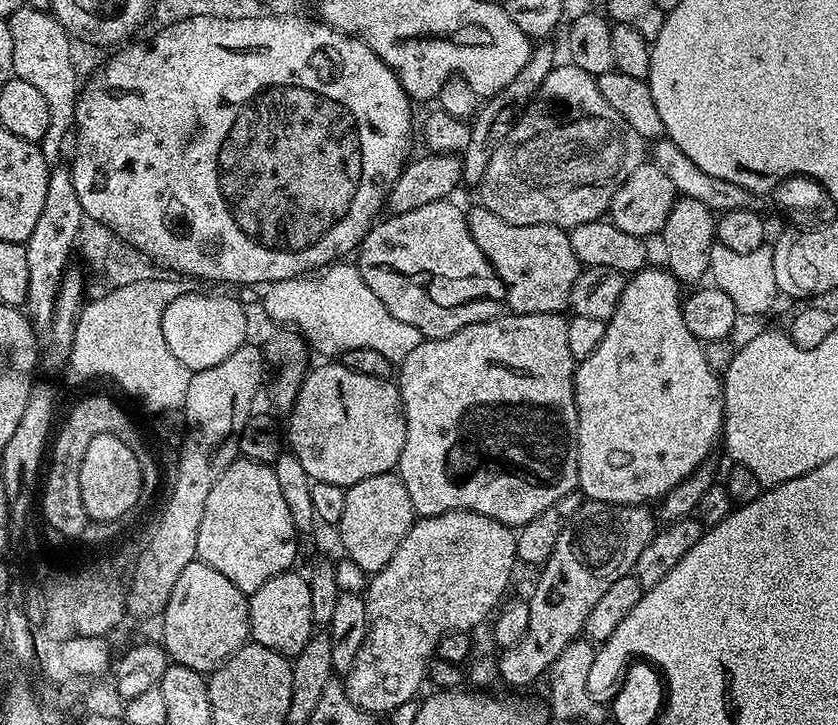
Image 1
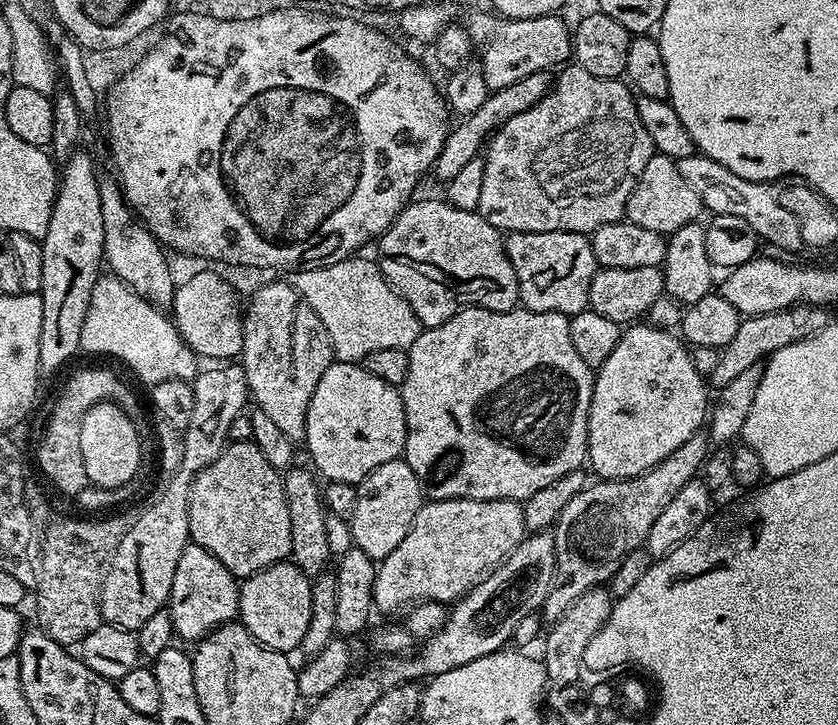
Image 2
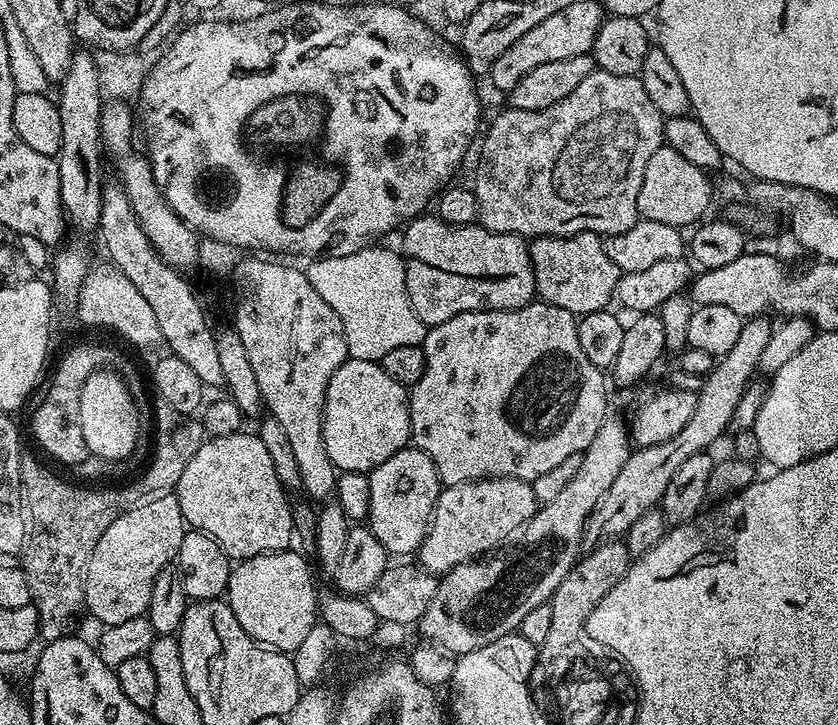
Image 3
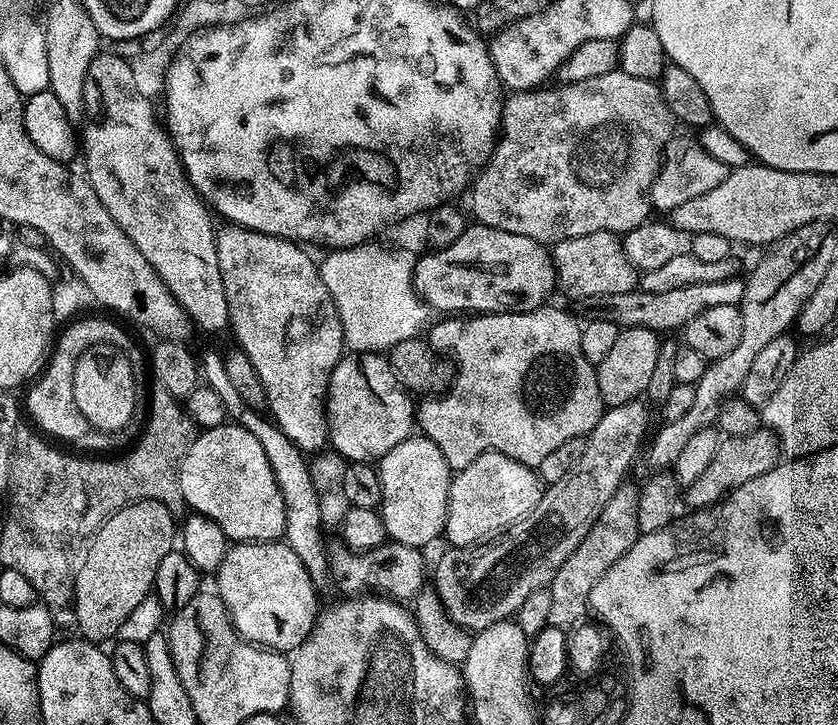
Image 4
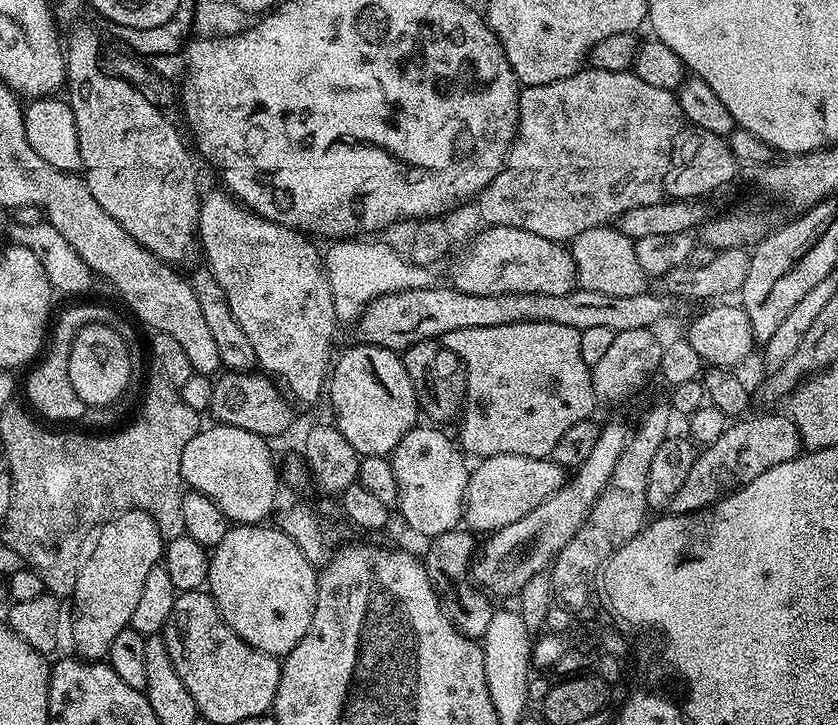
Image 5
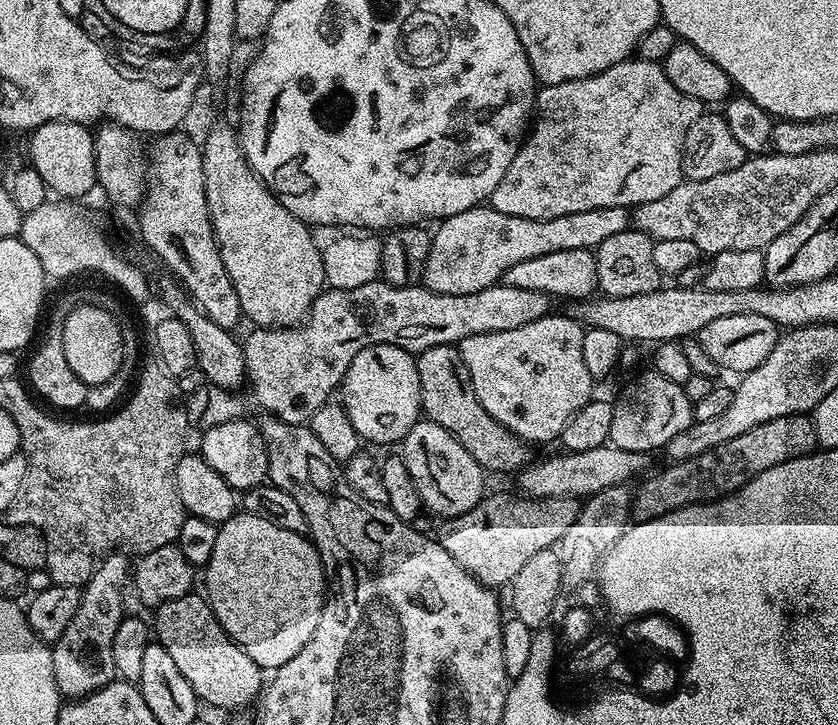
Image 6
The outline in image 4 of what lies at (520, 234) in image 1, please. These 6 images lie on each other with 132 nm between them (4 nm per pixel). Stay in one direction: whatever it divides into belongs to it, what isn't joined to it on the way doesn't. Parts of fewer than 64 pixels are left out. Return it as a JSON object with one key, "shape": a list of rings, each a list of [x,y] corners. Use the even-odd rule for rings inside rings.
{"shape":[[[591,232],[585,236],[575,236],[569,240],[557,240],[551,245],[552,263],[556,265],[559,287],[565,288],[572,296],[609,296],[626,294],[633,291],[638,284],[638,269],[632,265],[624,253],[621,237],[614,232]]]}

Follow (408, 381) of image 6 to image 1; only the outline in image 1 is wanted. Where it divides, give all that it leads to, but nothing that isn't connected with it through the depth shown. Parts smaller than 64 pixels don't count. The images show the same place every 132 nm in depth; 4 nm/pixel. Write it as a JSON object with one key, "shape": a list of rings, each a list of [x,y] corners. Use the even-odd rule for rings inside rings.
{"shape":[[[324,362],[321,368],[313,367],[300,383],[300,389],[296,392],[296,401],[292,403],[288,420],[286,424],[286,440],[290,443],[290,451],[302,462],[306,474],[314,482],[334,482],[334,486],[348,489],[352,484],[362,482],[362,478],[374,478],[374,474],[386,474],[393,471],[400,463],[402,446],[406,442],[406,418],[404,417],[404,403],[400,400],[400,389],[391,379],[383,380],[382,378],[366,378],[366,374],[354,374],[346,365],[339,362]]]}

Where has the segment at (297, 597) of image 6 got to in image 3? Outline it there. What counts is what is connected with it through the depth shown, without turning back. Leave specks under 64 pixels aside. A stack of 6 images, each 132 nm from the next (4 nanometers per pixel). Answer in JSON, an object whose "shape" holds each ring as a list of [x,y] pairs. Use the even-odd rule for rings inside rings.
{"shape":[[[293,550],[258,554],[249,560],[239,561],[233,567],[228,579],[226,599],[234,610],[234,618],[242,622],[242,630],[250,634],[259,644],[277,648],[280,652],[291,653],[306,639],[306,634],[318,623],[318,589],[312,581],[312,572],[308,564]]]}

